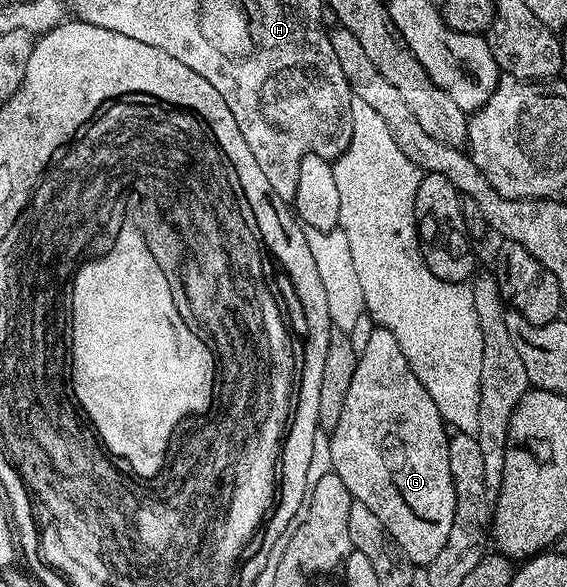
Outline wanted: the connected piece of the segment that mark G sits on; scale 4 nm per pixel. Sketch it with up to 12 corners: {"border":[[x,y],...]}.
{"border":[[387,329],[332,470],[412,566],[453,527],[449,429]]}

